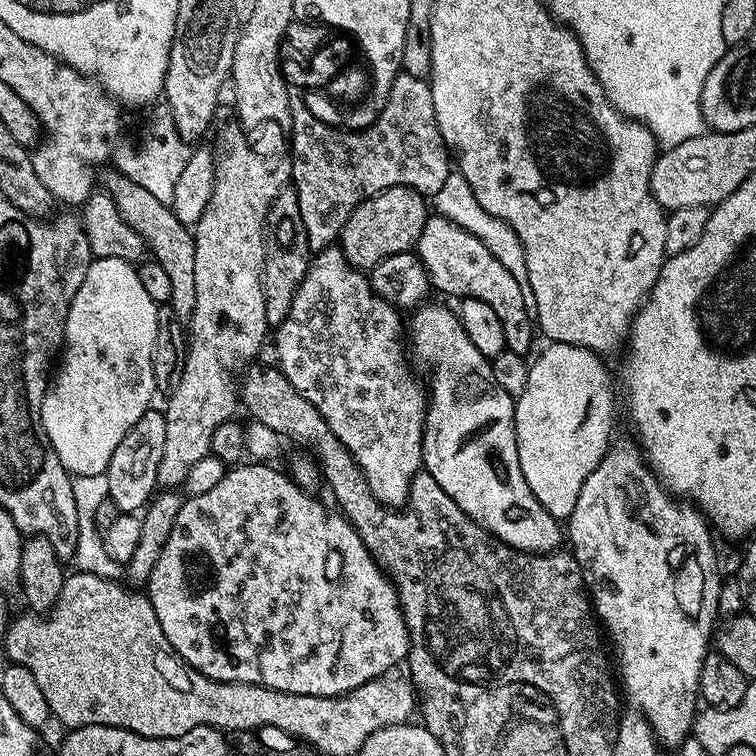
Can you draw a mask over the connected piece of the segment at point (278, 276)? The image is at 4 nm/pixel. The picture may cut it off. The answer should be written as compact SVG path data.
M286 186L274 198L268 211L268 223L264 226L264 269L262 270L262 298L266 298L266 322L279 326L290 314L290 302L306 278L310 263L310 249L306 226L302 226L302 210L298 210L296 190Z

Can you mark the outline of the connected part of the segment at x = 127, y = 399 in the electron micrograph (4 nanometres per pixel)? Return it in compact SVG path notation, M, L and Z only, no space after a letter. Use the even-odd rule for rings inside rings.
M97 256L86 270L86 278L82 278L82 286L78 286L78 294L74 294L74 298L70 302L70 310L64 327L62 355L59 357L59 360L61 359L60 369L57 372L55 369L48 389L44 391L42 406L40 407L40 421L50 446L54 446L54 450L58 454L58 462L62 462L64 469L72 476L107 473L110 458L114 458L114 450L118 450L118 442L122 442L122 438L126 438L130 426L134 426L134 422L138 422L138 418L142 418L142 414L153 403L152 396L157 395L154 370L152 369L152 351L154 350L154 338L158 335L158 305L154 298L150 298L150 295L146 294L146 289L142 286L142 280L139 278L137 269L137 265L131 260Z

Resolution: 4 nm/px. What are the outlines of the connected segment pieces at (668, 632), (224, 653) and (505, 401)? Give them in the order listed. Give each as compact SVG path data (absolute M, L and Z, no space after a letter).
M619 442L613 443L611 447L609 447L608 455L602 458L602 462L598 462L598 466L593 472L589 474L586 478L586 482L582 482L582 494L578 494L578 502L574 502L574 510L568 516L566 521L566 540L568 540L572 545L570 545L570 551L573 556L576 557L576 561L578 562L578 566L582 570L582 574L584 575L584 586L585 589L590 593L590 599L592 602L592 606L594 609L594 615L602 625L603 631L606 633L607 639L610 641L612 639L612 644L616 647L616 660L620 663L620 672L618 668L618 680L622 685L622 692L628 695L628 700L633 709L639 711L640 715L646 718L646 722L652 727L652 734L656 737L657 741L665 749L666 747L669 750L675 749L677 746L683 745L685 743L684 739L689 739L690 733L693 731L693 720L696 718L698 713L698 697L700 694L700 675L702 674L702 666L704 665L705 656L709 655L710 652L710 639L713 637L714 629L718 624L718 598L720 597L720 585L722 583L722 575L720 576L720 572L716 569L716 548L712 545L712 536L713 533L710 531L710 525L707 520L704 519L703 515L693 505L685 502L683 499L677 498L672 495L671 492L668 491L667 488L664 487L663 484L660 483L660 479L656 477L654 473L652 473L652 469L648 467L648 461L644 459L639 447L635 443L632 444L619 444Z
M241 462L235 466L229 467L225 471L222 482L217 482L207 494L198 494L197 496L188 496L184 501L182 510L178 510L178 519L174 522L174 530L170 530L170 538L166 538L166 546L162 546L162 558L158 558L158 566L150 574L146 585L146 595L148 601L154 606L154 614L158 617L159 625L162 628L162 634L166 634L166 642L180 657L189 664L194 670L198 670L206 678L217 680L218 682L238 682L239 684L253 684L269 688L275 692L285 692L286 694L306 694L307 696L345 696L350 690L362 686L366 682L376 680L378 677L391 673L395 664L403 665L408 659L408 627L404 625L404 616L400 612L400 599L396 597L396 587L388 579L388 575L376 565L376 559L366 550L362 538L354 530L354 526L344 519L339 511L331 510L327 512L318 501L314 500L305 489L301 488L287 471L279 472L272 468L268 462Z
M433 302L425 303L423 306L417 307L415 311L411 313L412 321L407 321L406 324L406 340L409 345L413 344L414 347L420 348L420 356L424 359L424 364L426 367L432 371L432 388L430 384L430 391L426 396L426 411L424 413L424 433L422 434L422 458L424 459L422 468L423 471L429 472L430 475L434 478L434 482L438 482L438 486L442 486L442 490L446 490L446 494L450 494L450 498L454 498L454 502L458 502L458 506L466 513L470 519L472 519L475 524L480 524L483 528L486 529L488 533L496 537L501 544L508 544L511 548L516 548L520 552L527 552L529 554L535 554L537 552L555 552L561 547L562 544L562 524L561 521L555 520L550 514L546 514L546 510L542 510L542 504L538 502L538 498L534 498L534 494L530 490L530 486L526 486L526 478L522 478L522 466L518 462L518 446L516 445L516 406L514 403L514 398L510 394L506 394L506 390L502 390L502 386L498 386L498 382L494 378L492 373L492 366L489 360L489 357L478 354L478 350L474 347L474 342L470 342L470 338L466 338L466 330L462 330L462 322L460 321L459 315L455 311L452 312L448 308L443 308L440 304L432 304Z

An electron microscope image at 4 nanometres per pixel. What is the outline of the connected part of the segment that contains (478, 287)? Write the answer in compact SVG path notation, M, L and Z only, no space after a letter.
M439 214L429 215L422 226L422 232L416 239L414 249L420 257L422 266L428 275L429 285L448 296L455 298L478 298L478 302L486 302L498 314L502 321L502 331L506 333L507 351L522 357L529 355L532 348L532 328L534 332L534 316L522 298L522 289L514 277L490 250L474 234L462 230L453 220Z

